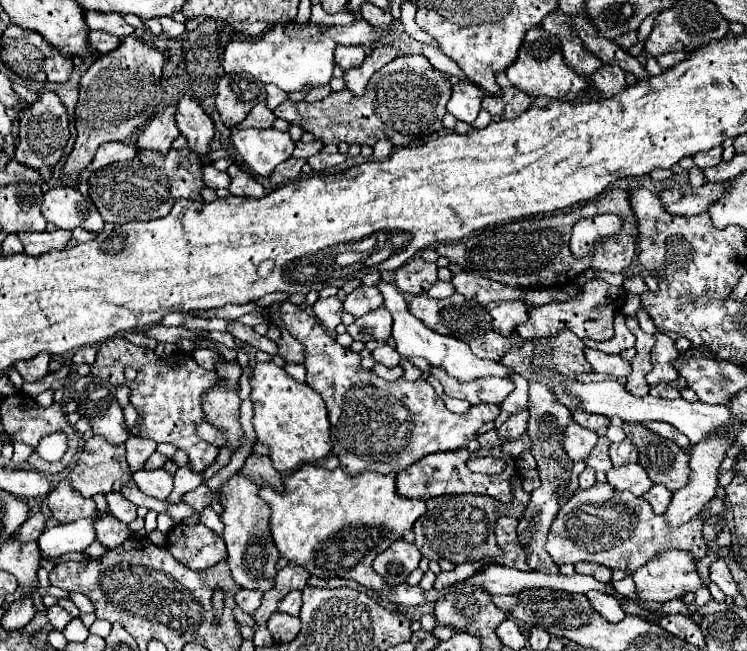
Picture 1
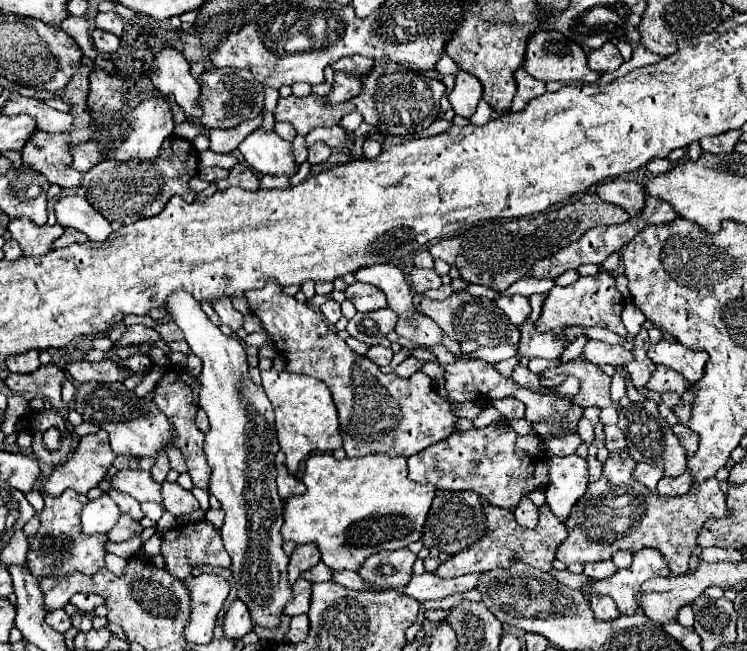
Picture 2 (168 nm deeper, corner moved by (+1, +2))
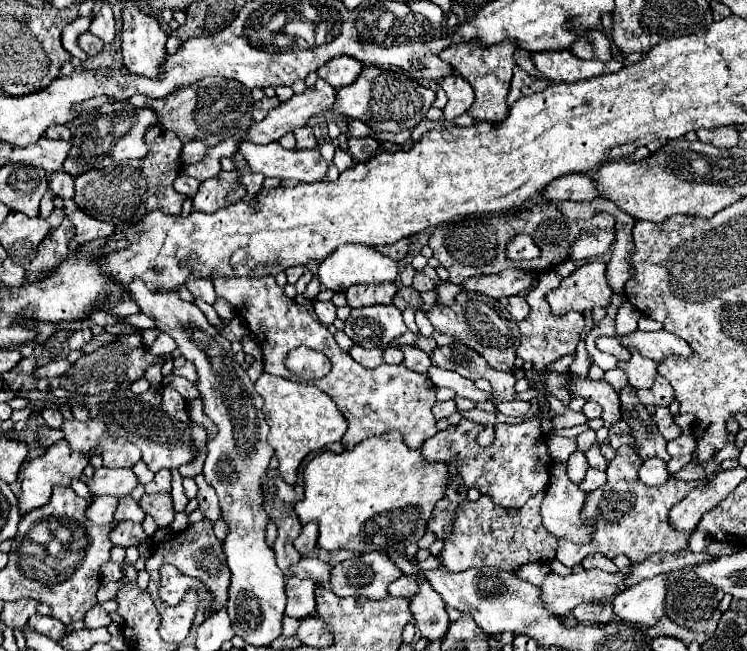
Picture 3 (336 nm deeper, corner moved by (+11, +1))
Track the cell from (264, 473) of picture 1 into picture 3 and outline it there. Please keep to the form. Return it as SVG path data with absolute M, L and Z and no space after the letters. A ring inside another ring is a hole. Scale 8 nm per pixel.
M266 469L260 491L264 511L278 525L278 539L272 547L276 553L276 563L284 573L288 573L288 567L294 563L292 541L302 529L294 505L304 499L304 489L300 485L288 485L278 469Z

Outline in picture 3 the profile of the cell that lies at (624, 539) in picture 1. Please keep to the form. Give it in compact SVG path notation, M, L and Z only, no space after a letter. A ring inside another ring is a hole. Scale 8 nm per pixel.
M620 447L616 451L616 457L610 461L606 469L608 481L600 489L588 493L588 503L584 507L584 515L596 519L596 535L590 545L574 545L574 543L568 543L566 539L560 539L558 555L556 555L560 563L564 563L566 567L580 565L582 559L590 555L592 551L600 551L608 555L610 559L622 553L630 561L638 563L658 551L676 553L688 547L690 535L682 535L680 531L672 529L668 523L668 513L676 503L680 503L700 483L672 479L660 487L648 487L638 479L638 469L642 463L644 461L640 459L636 451L632 451L632 447Z

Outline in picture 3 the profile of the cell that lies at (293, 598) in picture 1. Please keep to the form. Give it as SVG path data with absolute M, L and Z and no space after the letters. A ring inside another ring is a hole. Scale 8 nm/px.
M286 579L286 615L294 619L304 619L316 611L316 599L314 599L314 587L316 583L312 579Z

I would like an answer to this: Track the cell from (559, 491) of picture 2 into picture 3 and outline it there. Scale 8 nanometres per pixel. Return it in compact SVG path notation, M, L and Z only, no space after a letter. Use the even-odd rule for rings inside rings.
M554 463L550 469L550 483L546 489L546 497L542 501L544 527L556 539L568 539L572 543L590 543L592 535L596 533L596 521L594 519L582 519L584 503L586 503L586 493L576 483L572 483L568 479L566 463Z

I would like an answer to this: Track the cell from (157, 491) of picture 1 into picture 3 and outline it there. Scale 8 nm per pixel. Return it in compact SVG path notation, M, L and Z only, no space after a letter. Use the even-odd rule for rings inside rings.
M100 467L94 471L94 477L88 479L88 489L92 495L114 495L126 497L138 485L138 477L132 469L106 469Z

